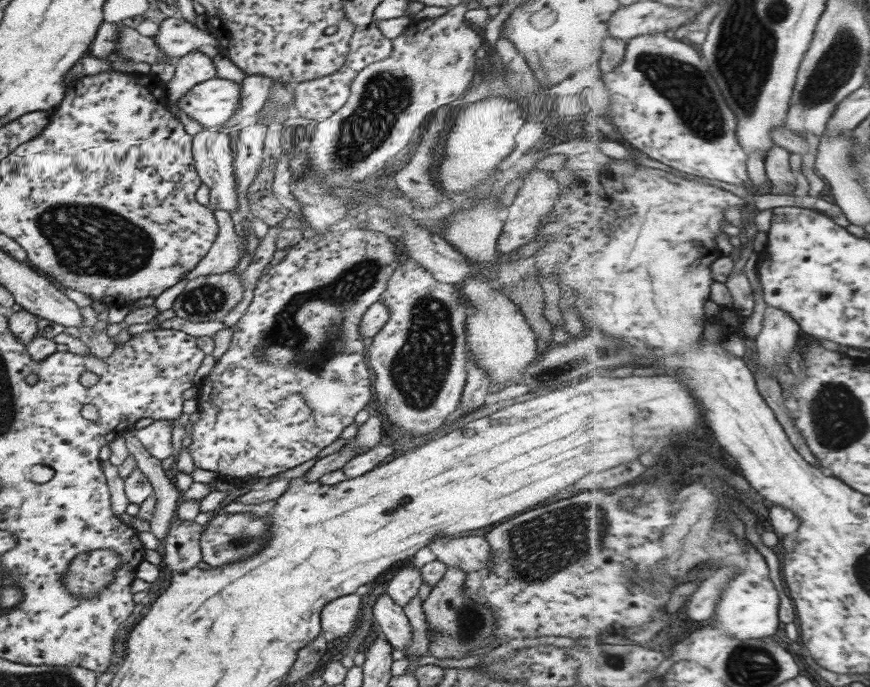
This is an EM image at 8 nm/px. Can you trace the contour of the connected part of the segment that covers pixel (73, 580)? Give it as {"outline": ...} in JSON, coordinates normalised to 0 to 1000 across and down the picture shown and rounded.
{"outline":[[[125,799],[89,806],[74,833],[75,859],[84,868],[108,868],[125,853],[139,822],[136,803]]]}

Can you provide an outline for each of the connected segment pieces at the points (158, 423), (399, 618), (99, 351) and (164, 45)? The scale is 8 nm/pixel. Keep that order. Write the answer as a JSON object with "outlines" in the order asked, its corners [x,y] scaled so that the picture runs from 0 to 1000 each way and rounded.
{"outlines":[[[[176,611],[174,620],[152,626],[152,633],[164,648],[164,652],[180,670],[197,664],[197,626],[199,611]]],[[[439,863],[432,872],[426,888],[428,897],[438,917],[436,924],[440,924],[449,942],[461,943],[470,937],[474,914],[470,913],[468,898],[461,884],[454,879],[445,863]]],[[[95,445],[92,450],[93,477],[86,482],[90,495],[101,508],[105,518],[118,524],[125,521],[125,515],[131,509],[131,495],[125,492],[120,482],[109,482],[107,473],[111,469],[110,457],[105,445]]],[[[193,25],[185,31],[177,57],[183,68],[182,74],[197,86],[203,86],[223,73],[241,83],[252,80],[251,58],[238,44],[226,41],[209,25]]]]}

